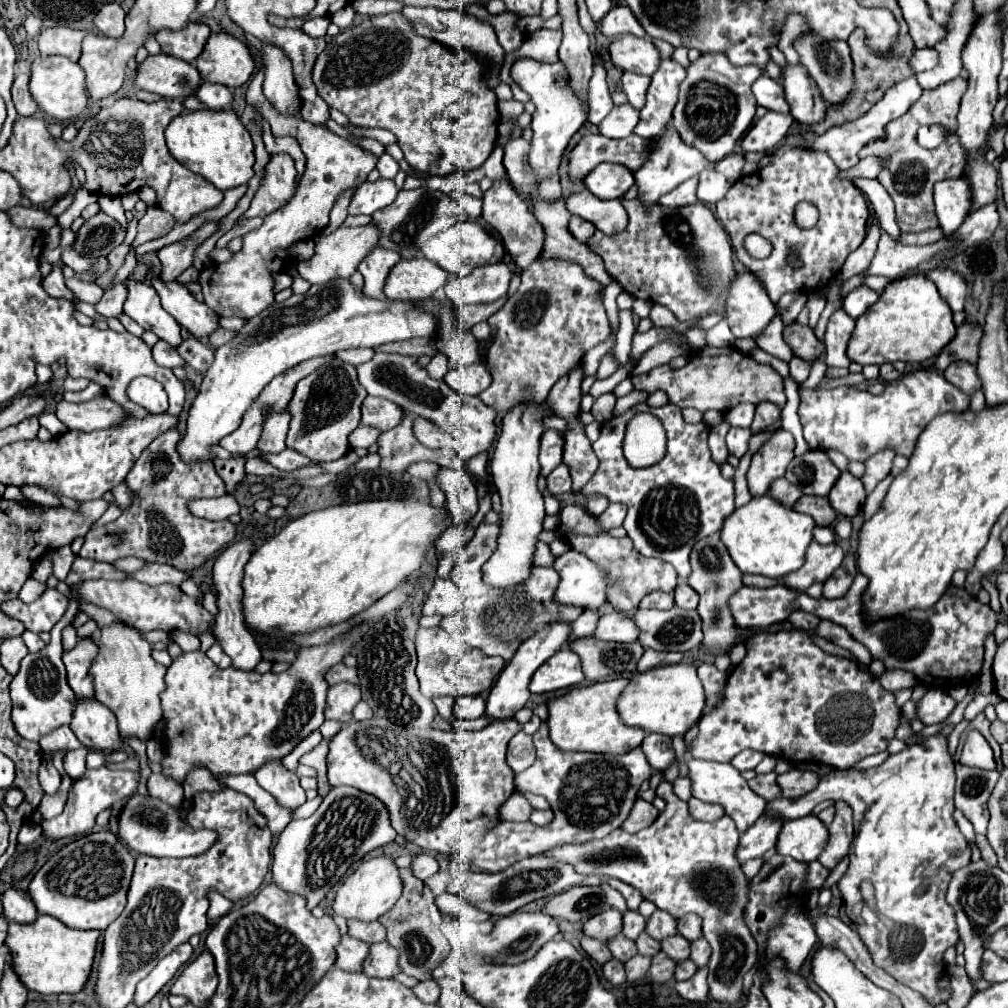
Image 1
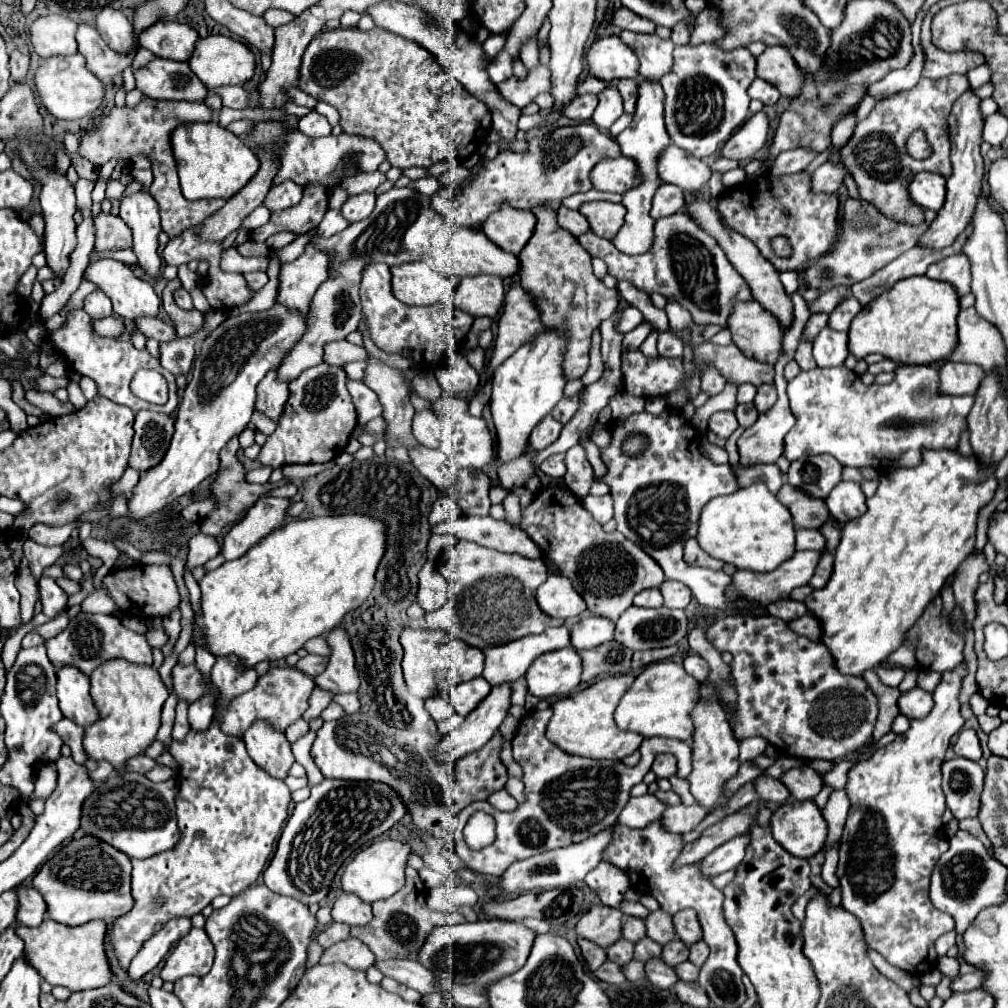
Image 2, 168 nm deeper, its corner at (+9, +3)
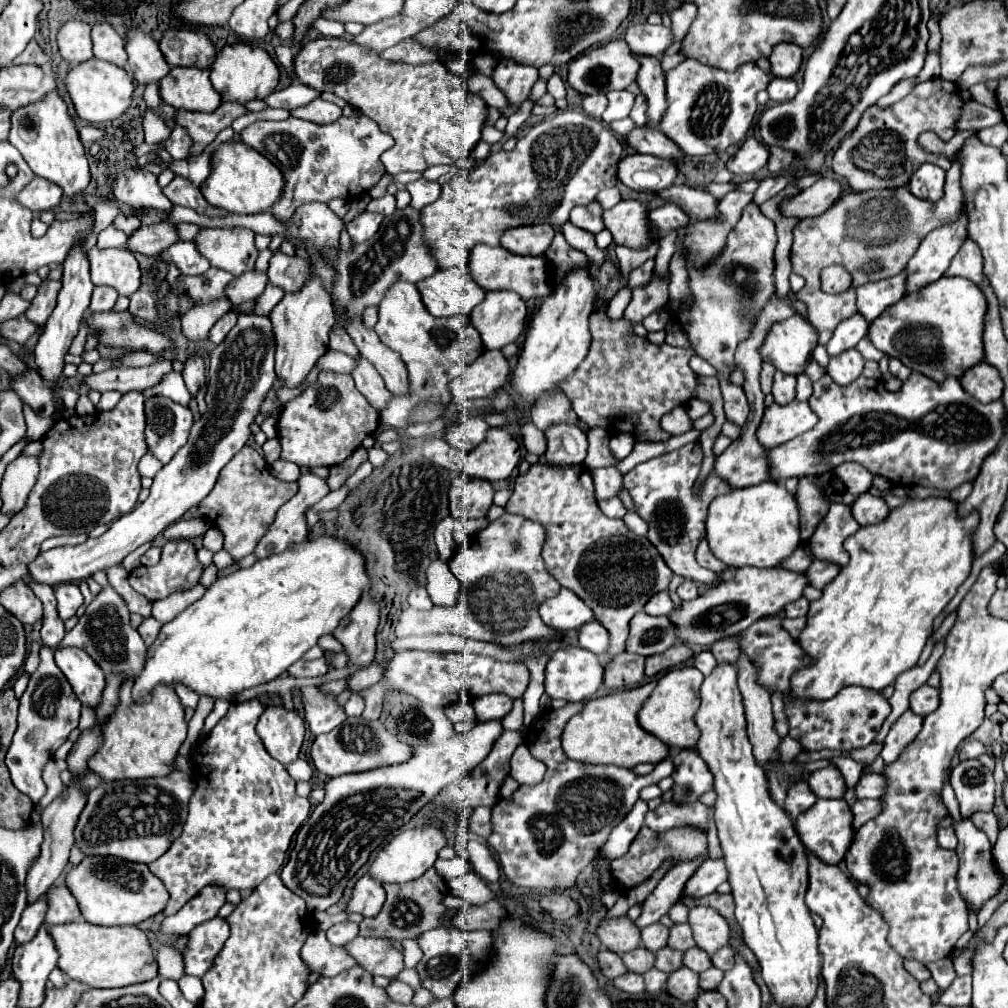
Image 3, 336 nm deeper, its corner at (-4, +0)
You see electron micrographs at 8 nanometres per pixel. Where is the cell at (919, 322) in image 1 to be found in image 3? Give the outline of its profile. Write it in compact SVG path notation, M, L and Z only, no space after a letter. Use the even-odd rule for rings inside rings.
M939 278L927 290L921 290L919 294L907 294L897 304L887 308L879 320L875 320L869 326L869 340L885 352L887 356L899 358L905 366L909 366L915 372L921 372L923 376L943 382L949 376L961 378L967 368L979 364L985 360L985 348L983 348L983 330L985 330L985 314L987 314L987 298L979 290L979 286L967 278Z

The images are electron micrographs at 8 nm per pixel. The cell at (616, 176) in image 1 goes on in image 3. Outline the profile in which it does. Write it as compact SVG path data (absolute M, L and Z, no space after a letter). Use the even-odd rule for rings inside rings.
M629 154L619 162L617 178L637 192L661 192L677 178L677 162L649 154Z

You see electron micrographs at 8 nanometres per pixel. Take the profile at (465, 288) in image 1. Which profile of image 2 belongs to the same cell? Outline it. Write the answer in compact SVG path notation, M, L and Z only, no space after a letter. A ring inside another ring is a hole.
M476 275L460 281L454 305L474 317L496 317L504 299L504 283L496 275Z

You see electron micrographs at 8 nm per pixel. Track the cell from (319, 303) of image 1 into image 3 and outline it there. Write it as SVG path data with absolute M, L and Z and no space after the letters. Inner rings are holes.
M239 316L237 324L231 328L227 338L211 352L211 368L209 368L209 382L207 382L207 394L205 394L207 414L201 416L199 422L193 424L187 444L173 456L173 460L169 464L165 464L155 474L149 498L145 502L137 504L133 512L117 518L103 536L87 538L83 544L77 544L77 546L61 546L61 548L41 552L29 566L31 580L37 584L47 584L51 588L55 588L57 584L63 584L63 582L87 580L99 570L121 564L129 552L133 552L143 542L155 540L169 524L177 522L189 508L197 506L213 490L223 466L247 444L247 440L251 436L249 426L253 424L255 416L259 414L259 406L261 406L267 390L273 386L273 382L277 378L275 370L273 370L273 354L275 354L273 348L275 348L275 340L273 340L271 322L267 316Z

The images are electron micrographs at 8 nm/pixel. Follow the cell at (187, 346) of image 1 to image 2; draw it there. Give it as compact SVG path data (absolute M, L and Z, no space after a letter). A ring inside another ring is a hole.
M138 319L138 329L150 337L150 339L156 339L160 343L170 343L174 339L178 339L176 331L172 325L166 325L162 319Z

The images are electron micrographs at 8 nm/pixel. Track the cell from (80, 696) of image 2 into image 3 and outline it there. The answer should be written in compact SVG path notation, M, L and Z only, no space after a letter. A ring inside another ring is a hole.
M59 648L55 650L55 662L61 672L67 676L77 698L83 704L95 706L99 694L103 692L103 670L97 666L91 656L81 648Z

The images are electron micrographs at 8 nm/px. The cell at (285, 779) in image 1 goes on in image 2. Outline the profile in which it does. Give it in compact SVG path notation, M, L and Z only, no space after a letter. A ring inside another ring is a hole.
M254 723L244 735L244 743L250 759L260 769L282 781L288 777L294 757L284 733L274 731L268 723Z

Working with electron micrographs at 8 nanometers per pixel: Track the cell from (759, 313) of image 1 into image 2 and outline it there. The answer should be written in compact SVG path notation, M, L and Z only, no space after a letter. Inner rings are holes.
M738 301L728 319L734 345L764 363L776 363L782 351L784 329L758 301Z

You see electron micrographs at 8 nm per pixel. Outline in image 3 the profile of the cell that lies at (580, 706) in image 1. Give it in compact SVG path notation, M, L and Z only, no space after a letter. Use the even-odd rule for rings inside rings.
M655 680L643 684L633 690L623 690L617 694L609 694L603 698L587 700L581 714L573 716L563 732L563 750L571 760L589 762L589 764L613 764L623 768L633 768L641 762L659 764L669 756L669 746L655 738L653 734L645 732L639 726L637 712L641 710L643 702L649 698L653 688L657 686Z

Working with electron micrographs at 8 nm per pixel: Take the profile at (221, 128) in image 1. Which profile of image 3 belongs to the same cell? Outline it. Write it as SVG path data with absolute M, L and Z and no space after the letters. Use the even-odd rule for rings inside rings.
M225 142L213 152L215 174L207 180L207 186L203 186L201 194L207 198L211 206L223 208L229 214L259 214L273 208L273 204L283 196L285 188L285 176L277 166L273 166L265 156L261 156L257 150L251 150L249 146L243 146L243 142Z

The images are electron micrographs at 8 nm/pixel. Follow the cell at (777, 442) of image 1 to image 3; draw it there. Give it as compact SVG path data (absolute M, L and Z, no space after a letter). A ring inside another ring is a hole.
M791 400L789 404L777 404L765 408L763 420L757 430L757 438L763 444L763 448L779 446L807 430L811 430L817 424L815 412L809 408L807 402Z

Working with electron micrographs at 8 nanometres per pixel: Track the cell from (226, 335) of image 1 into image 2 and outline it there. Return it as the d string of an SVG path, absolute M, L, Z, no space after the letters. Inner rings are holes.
M178 278L169 281L166 289L162 291L162 305L164 305L166 313L170 315L170 319L174 321L174 327L176 327L178 335L180 337L192 337L194 333L202 331L204 313L200 313L200 311L182 311L180 307L176 307L173 293L180 287L182 287L182 284Z

